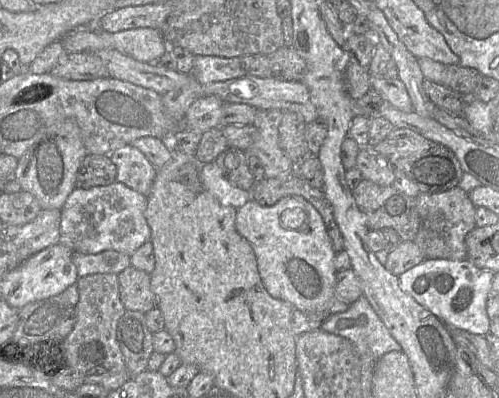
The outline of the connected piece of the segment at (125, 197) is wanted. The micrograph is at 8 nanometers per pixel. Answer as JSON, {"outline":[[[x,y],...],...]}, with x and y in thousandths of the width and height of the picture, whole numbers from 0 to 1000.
{"outline":[[[236,455],[178,475],[150,472],[122,525],[118,611],[164,638],[230,628],[263,643],[291,608],[301,606],[293,520],[295,495]]]}

